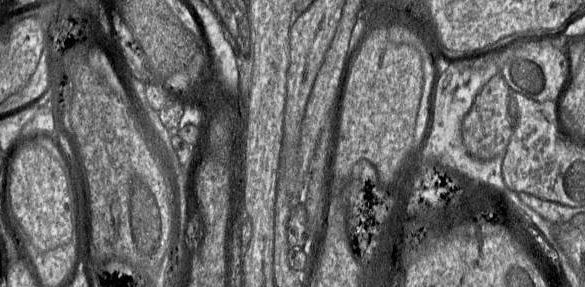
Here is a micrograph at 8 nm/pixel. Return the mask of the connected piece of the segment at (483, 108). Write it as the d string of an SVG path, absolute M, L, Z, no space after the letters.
M500 74L494 75L476 96L470 111L462 121L463 143L473 157L489 160L504 155L513 134L508 117L509 87Z

